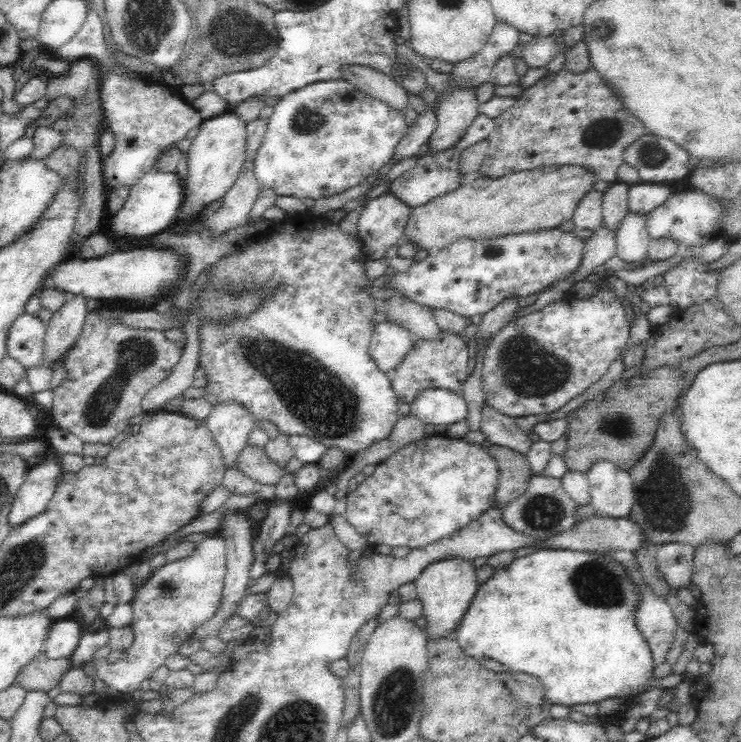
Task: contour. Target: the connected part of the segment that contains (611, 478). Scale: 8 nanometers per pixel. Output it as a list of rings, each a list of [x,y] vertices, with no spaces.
[[[597,460],[585,472],[589,502],[602,517],[624,518],[634,504],[633,480],[628,471],[609,460]]]

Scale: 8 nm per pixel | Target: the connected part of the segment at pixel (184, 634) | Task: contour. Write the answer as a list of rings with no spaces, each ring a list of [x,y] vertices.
[[[212,533],[197,544],[191,556],[153,569],[151,576],[138,584],[131,601],[132,644],[125,650],[124,659],[114,665],[106,665],[106,660],[100,664],[98,677],[106,686],[131,693],[154,670],[165,666],[170,656],[179,654],[180,644],[216,612],[222,600],[226,568],[226,542],[218,533]]]

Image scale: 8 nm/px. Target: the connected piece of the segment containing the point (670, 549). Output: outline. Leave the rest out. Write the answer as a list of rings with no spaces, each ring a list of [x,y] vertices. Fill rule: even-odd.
[[[666,542],[658,545],[657,568],[672,589],[686,587],[694,572],[695,546],[684,542]]]

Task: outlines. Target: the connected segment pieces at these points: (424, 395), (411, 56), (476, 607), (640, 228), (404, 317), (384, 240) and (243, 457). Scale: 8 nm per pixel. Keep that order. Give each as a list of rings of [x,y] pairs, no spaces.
[[[443,388],[421,390],[410,404],[410,412],[434,430],[466,418],[468,410],[462,394]]]
[[[403,47],[400,50],[400,54],[404,58],[408,58],[410,62],[413,62],[416,68],[424,70],[429,87],[432,88],[436,93],[436,97],[438,97],[437,119],[435,120],[437,125],[435,126],[435,131],[431,134],[431,145],[428,146],[429,152],[439,151],[443,148],[448,148],[448,146],[452,146],[479,115],[478,107],[480,103],[477,98],[477,86],[459,86],[453,80],[453,74],[451,72],[436,72],[435,69],[429,66],[428,59],[422,55],[418,55],[413,49]]]
[[[536,550],[504,568],[495,569],[494,575],[479,586],[451,638],[468,657],[494,660],[512,673],[523,672],[540,679],[551,704],[571,707],[597,703],[604,698],[632,700],[637,694],[654,688],[652,685],[668,689],[682,684],[679,677],[663,678],[659,683],[652,681],[652,653],[636,630],[631,615],[638,596],[638,587],[608,557],[574,550]]]
[[[630,209],[621,218],[615,230],[615,254],[634,262],[647,256],[651,238],[646,229],[648,214],[636,213]]]
[[[398,297],[377,299],[376,309],[385,312],[389,321],[408,329],[415,342],[438,340],[442,336],[442,329],[438,327],[431,309],[418,302]]]
[[[390,190],[368,200],[357,222],[368,260],[382,260],[390,246],[400,244],[412,209]]]
[[[249,444],[242,448],[236,467],[248,478],[270,486],[276,486],[286,474],[284,467],[280,467],[266,456],[264,449],[254,448]]]

